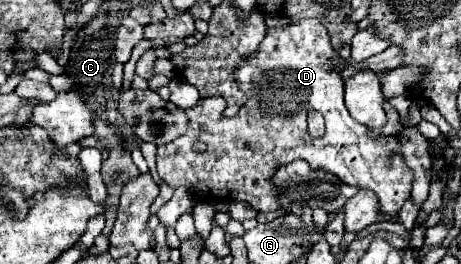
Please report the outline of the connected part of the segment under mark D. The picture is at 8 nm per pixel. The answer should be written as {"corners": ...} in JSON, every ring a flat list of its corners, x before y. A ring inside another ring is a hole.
{"corners":[[304,18,298,24,288,24,282,28,278,26,268,28,266,38,260,42,258,50,242,58,234,70,234,74,238,74,238,80,242,80,242,90,248,94,248,102,240,108,240,112,234,118,224,116,222,98,202,98,194,108,186,110,186,116,190,118,188,132,172,140,170,144,164,144,162,148,158,148,156,168,160,178,172,188,186,186,190,192,196,192,196,196,202,200,220,196,228,200,248,202,256,212,270,212,278,208,278,202,276,202,278,192,274,192,274,186,270,184,270,176,274,174,278,164,286,164,302,158,312,168,330,172,348,186,354,186,360,190,372,190,378,196,380,212,390,218,396,218,398,210,410,198,414,174,402,156,402,144,398,136,372,138,368,134,368,128,358,124,350,116,348,108,344,106,344,82,336,72,336,68,330,64,330,58,334,56,336,52,330,44,326,28,316,18],[308,108,322,112,326,118,326,132,322,138,312,138,308,134,308,124,306,124],[206,134,210,136,210,142,206,144,206,150,198,152,194,144,204,142,202,136]]}

